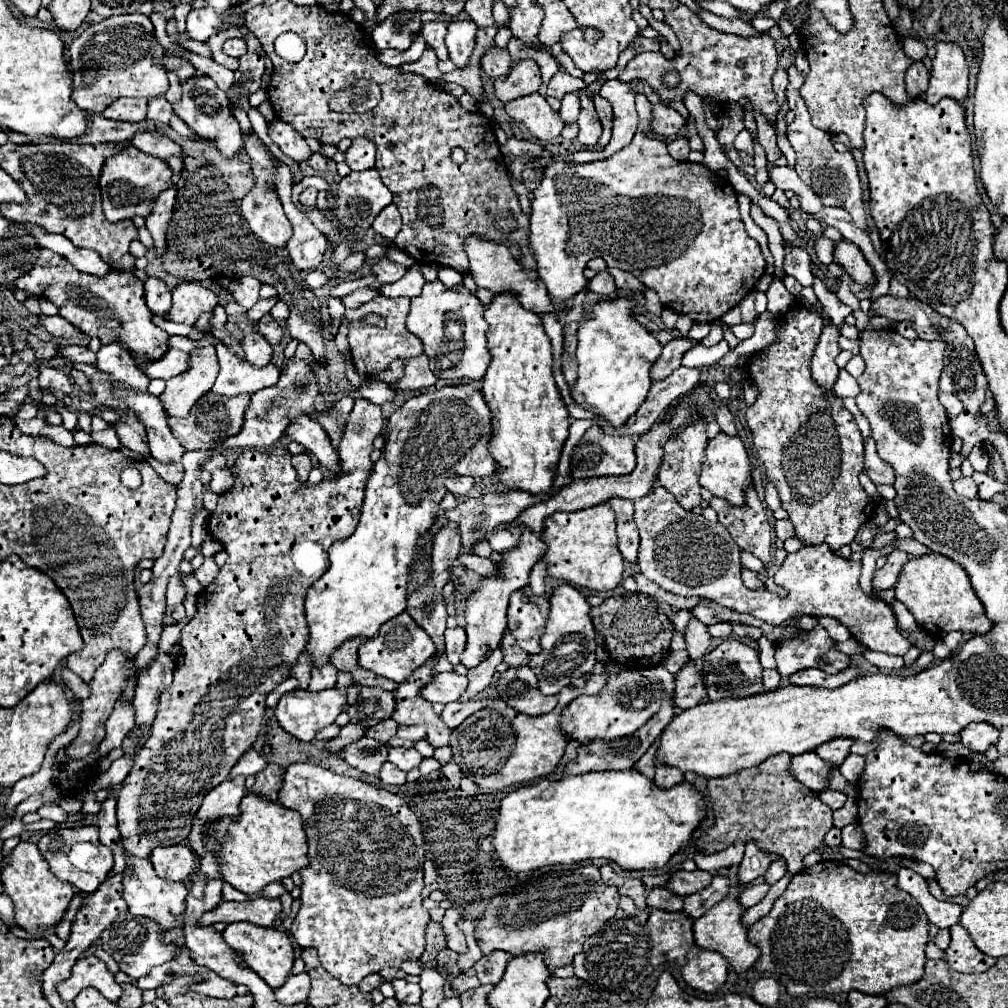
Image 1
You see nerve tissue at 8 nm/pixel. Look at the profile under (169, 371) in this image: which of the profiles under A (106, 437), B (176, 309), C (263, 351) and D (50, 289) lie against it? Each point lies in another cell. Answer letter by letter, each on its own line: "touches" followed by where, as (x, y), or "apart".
A: apart
B: apart
C: apart
D: touches (156, 360)

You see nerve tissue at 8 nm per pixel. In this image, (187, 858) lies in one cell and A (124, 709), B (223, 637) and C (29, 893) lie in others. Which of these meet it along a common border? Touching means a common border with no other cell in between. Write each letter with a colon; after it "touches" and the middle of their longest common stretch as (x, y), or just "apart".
A: apart
B: touches (165, 845)
C: apart

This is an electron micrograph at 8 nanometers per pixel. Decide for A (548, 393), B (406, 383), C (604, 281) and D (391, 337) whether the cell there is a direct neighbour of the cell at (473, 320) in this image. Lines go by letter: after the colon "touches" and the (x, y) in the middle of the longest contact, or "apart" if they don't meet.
A: touches (486, 342)
B: touches (429, 366)
C: apart
D: touches (410, 331)

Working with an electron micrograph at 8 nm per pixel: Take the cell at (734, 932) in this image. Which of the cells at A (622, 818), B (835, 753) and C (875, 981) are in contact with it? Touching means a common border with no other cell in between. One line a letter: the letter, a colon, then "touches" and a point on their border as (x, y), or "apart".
A: apart
B: apart
C: touches (755, 945)

